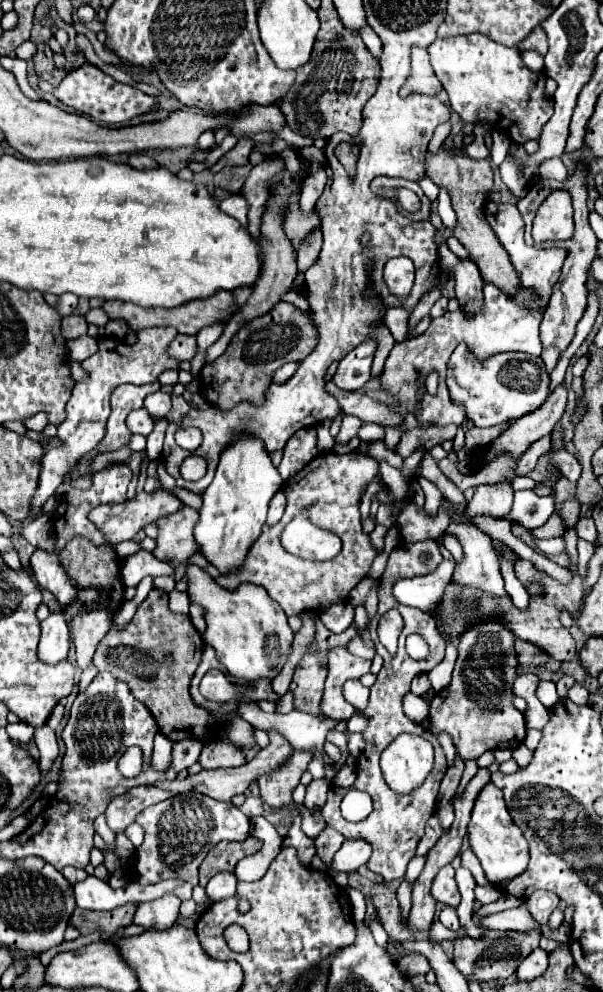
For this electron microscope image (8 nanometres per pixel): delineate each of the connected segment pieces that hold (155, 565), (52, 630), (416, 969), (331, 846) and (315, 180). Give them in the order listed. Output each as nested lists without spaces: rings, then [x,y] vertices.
[[[140,550],[138,554],[126,558],[120,572],[120,580],[124,586],[136,586],[144,576],[172,576],[172,574],[174,570],[166,562],[156,560],[152,552]]]
[[[52,612],[42,620],[42,636],[38,644],[38,658],[46,664],[56,664],[68,656],[70,634],[64,612]]]
[[[408,954],[408,956],[404,956],[400,962],[398,962],[398,968],[406,974],[408,972],[408,976],[416,976],[416,974],[426,974],[428,970],[430,970],[430,964],[428,964],[428,960],[424,958],[424,956],[420,956],[420,954]]]
[[[328,828],[328,832],[322,832],[322,838],[316,838],[314,840],[314,846],[316,846],[316,854],[326,862],[330,864],[334,854],[340,850],[344,842],[344,836],[340,832],[336,832],[334,828]]]
[[[318,168],[314,174],[310,174],[304,180],[302,192],[300,192],[300,198],[304,198],[302,212],[312,212],[314,210],[314,204],[320,198],[320,192],[324,190],[324,184],[326,184],[326,172],[322,168]]]

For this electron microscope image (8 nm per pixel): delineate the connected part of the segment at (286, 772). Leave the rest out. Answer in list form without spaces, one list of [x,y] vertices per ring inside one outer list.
[[[294,750],[292,758],[288,758],[280,768],[276,768],[270,774],[260,776],[258,788],[260,788],[262,800],[266,804],[270,804],[272,808],[292,802],[290,794],[298,786],[300,776],[306,772],[310,760],[312,760],[312,752]]]

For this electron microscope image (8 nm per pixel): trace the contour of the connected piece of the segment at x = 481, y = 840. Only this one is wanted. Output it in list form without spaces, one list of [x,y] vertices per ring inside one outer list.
[[[490,782],[478,796],[474,810],[472,810],[472,820],[468,824],[468,840],[472,852],[478,856],[482,862],[486,880],[496,886],[506,886],[508,880],[520,876],[528,868],[528,842],[520,828],[512,822],[512,816],[508,814],[508,808],[504,804],[502,792]]]

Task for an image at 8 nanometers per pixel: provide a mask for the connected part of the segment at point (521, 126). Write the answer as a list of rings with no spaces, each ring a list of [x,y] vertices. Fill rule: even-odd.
[[[482,34],[434,40],[428,46],[432,66],[448,92],[450,106],[460,114],[464,124],[488,124],[504,130],[512,142],[524,144],[540,136],[542,126],[554,112],[552,98],[546,96],[546,78],[532,72],[522,62],[518,48],[508,48]],[[506,122],[508,126],[498,126]]]

